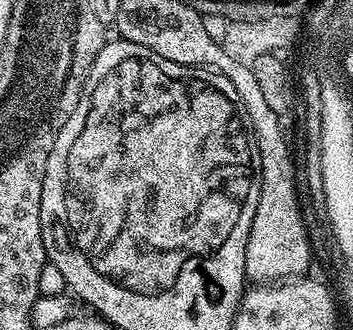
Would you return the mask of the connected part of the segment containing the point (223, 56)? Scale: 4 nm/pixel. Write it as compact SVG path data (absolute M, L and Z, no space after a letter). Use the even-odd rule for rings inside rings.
M218 40L207 41L203 51L193 53L193 59L203 67L210 67L219 73L241 95L241 103L245 107L247 123L259 152L259 174L261 175L261 191L257 195L257 215L253 215L253 227L249 231L249 243L245 243L244 274L252 277L255 283L279 283L284 279L299 279L311 269L307 264L307 251L311 248L305 223L299 224L299 214L296 210L301 206L295 202L292 186L297 182L297 176L291 172L291 166L296 158L291 155L287 146L287 137L283 134L284 122L269 107L261 87L257 84L248 62L239 62L226 48L221 47Z

